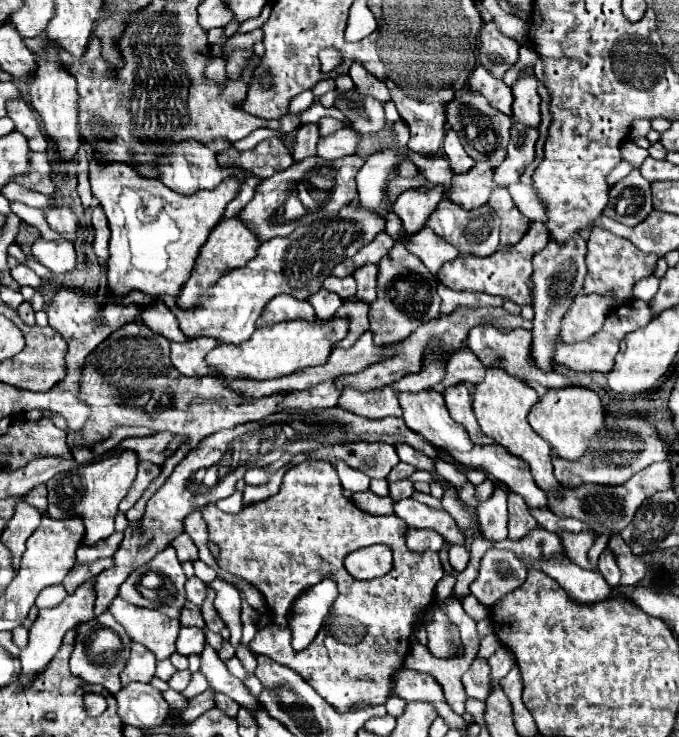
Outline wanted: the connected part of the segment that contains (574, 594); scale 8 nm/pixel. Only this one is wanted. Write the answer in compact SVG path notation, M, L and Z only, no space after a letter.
M561 560L561 564L541 564L541 570L551 576L571 600L579 604L593 604L607 600L611 594L609 584L599 572L589 572L577 568L571 560Z

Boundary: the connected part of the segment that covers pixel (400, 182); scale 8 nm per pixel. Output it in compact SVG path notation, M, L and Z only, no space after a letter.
M418 173L415 178L403 178L396 176L389 179L386 187L386 192L389 197L389 201L393 203L399 194L407 190L416 190L425 186L427 180L421 173Z

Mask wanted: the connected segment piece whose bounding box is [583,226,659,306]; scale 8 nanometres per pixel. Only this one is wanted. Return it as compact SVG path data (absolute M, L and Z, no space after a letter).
M601 226L591 228L587 248L589 248L589 252L587 252L587 278L585 278L583 294L601 294L601 296L613 294L615 306L625 304L627 300L633 298L633 294L631 294L633 286L639 280L651 276L655 272L655 266L657 266L657 260L659 260L659 256L641 252L629 240L615 236L613 232L609 232Z

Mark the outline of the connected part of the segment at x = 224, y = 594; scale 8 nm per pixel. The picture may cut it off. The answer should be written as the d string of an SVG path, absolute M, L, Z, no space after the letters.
M215 578L209 588L215 590L215 610L221 616L221 620L227 624L227 628L231 630L231 646L237 648L241 642L241 598L239 598L239 590L235 586L231 586L229 582Z

